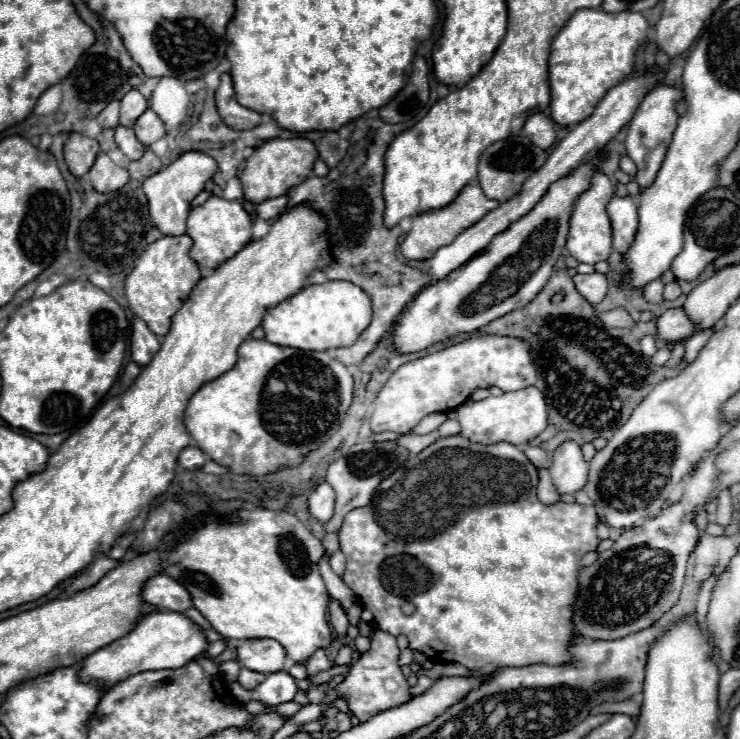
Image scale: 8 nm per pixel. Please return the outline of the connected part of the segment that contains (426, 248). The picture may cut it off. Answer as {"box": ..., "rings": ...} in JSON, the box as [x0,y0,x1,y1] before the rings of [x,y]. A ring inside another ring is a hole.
{"box":[400,182,500,260],"rings":[[[472,182],[472,184],[466,184],[458,196],[444,208],[436,208],[436,210],[428,210],[428,212],[422,212],[418,216],[414,216],[412,220],[412,230],[408,232],[406,240],[402,242],[400,250],[402,254],[408,258],[408,260],[428,260],[434,256],[434,252],[446,244],[450,244],[460,232],[464,232],[466,228],[470,228],[472,224],[476,224],[480,218],[484,218],[490,210],[494,210],[500,202],[498,200],[490,200],[484,196],[482,188]]]}

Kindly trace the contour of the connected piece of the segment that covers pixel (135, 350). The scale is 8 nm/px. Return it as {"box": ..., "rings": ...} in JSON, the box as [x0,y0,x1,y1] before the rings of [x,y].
{"box":[130,318,160,366],"rings":[[[134,318],[134,324],[132,324],[132,344],[130,344],[132,360],[138,366],[146,366],[158,350],[160,350],[158,336],[154,332],[150,332],[148,326],[140,318]]]}

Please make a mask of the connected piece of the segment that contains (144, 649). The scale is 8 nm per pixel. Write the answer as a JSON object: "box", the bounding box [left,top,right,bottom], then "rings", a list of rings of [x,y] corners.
{"box":[82,610,208,686],"rings":[[[158,610],[152,614],[142,616],[134,630],[126,636],[114,640],[112,644],[96,650],[94,654],[86,656],[82,668],[82,680],[102,680],[106,686],[116,684],[118,680],[128,678],[130,674],[144,672],[144,670],[164,670],[164,668],[182,668],[184,664],[202,656],[208,648],[208,640],[204,630],[192,622],[188,616],[170,610]]]}

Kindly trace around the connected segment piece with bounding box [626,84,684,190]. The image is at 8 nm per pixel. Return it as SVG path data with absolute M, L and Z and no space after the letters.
M656 84L656 88L652 88L652 92L648 92L648 96L644 96L644 100L640 102L640 108L636 110L636 116L628 124L626 152L638 166L636 182L640 184L642 190L654 182L656 172L660 170L660 166L664 162L666 150L672 142L672 134L674 134L676 124L678 124L676 106L682 100L684 100L684 90L682 88L670 86L670 84Z

